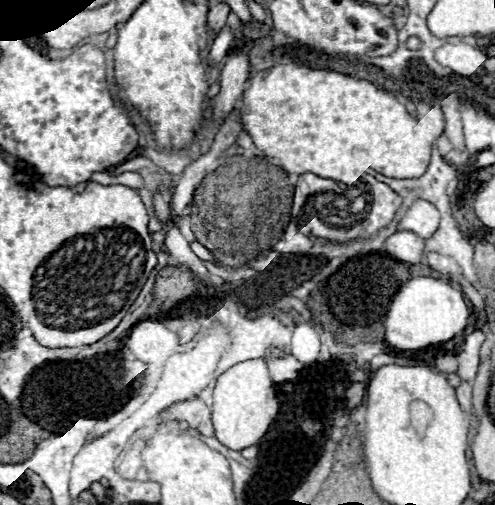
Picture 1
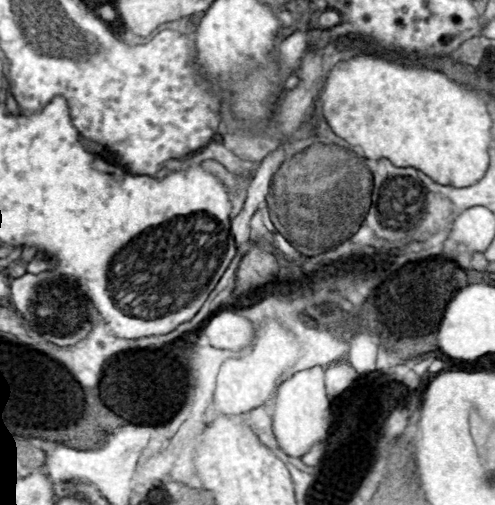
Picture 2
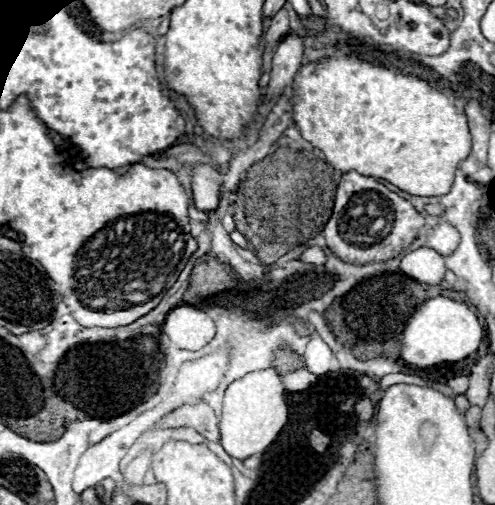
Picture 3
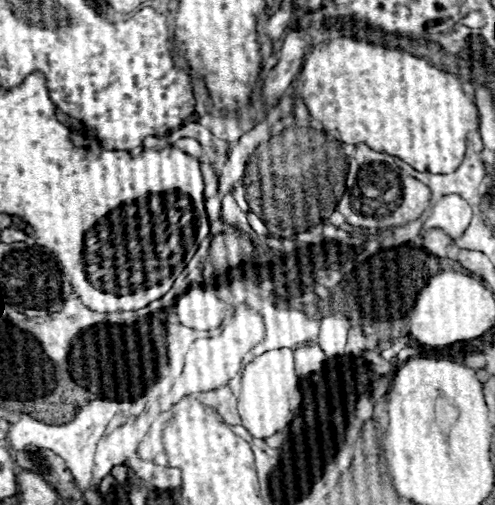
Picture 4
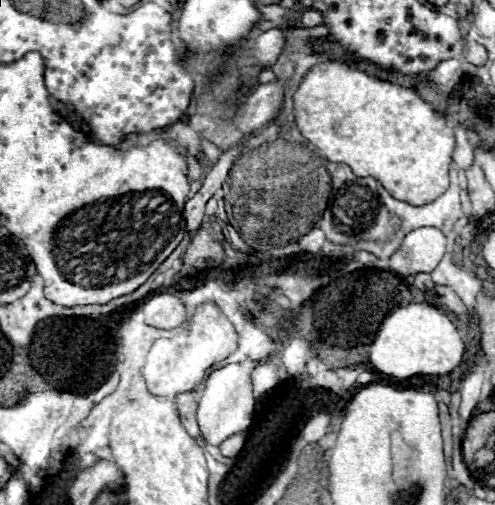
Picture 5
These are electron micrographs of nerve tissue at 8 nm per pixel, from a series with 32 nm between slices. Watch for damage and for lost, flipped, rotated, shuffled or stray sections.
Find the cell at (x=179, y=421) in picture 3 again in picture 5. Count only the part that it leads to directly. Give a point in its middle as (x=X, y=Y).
(x=188, y=407)

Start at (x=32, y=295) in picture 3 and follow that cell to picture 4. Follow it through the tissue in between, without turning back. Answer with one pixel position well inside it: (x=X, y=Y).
(x=25, y=276)

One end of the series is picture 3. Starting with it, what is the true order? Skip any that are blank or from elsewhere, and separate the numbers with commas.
3, 1, 4, 2, 5

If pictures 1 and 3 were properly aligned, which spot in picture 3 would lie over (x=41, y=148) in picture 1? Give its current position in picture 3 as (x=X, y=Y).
(x=89, y=127)

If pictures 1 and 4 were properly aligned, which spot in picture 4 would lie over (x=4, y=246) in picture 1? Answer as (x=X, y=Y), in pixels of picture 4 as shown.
(x=56, y=208)

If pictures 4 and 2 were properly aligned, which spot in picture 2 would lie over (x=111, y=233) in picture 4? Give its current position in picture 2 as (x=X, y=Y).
(x=138, y=258)

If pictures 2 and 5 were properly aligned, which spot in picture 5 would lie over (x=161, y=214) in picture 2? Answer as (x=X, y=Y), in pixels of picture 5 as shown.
(x=117, y=187)

